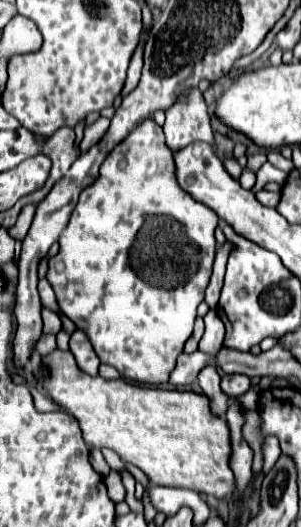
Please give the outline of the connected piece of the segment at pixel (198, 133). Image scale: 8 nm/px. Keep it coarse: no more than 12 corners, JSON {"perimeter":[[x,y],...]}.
{"perimeter":[[198,88],[166,110],[170,150],[196,140],[214,144],[210,114]]}

